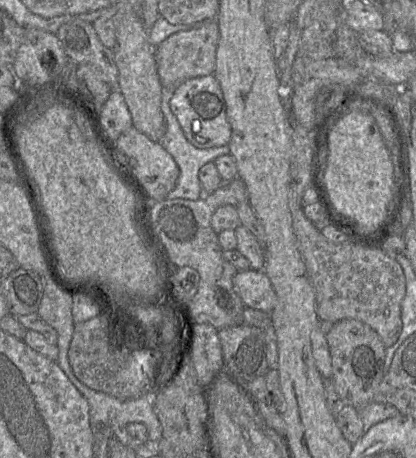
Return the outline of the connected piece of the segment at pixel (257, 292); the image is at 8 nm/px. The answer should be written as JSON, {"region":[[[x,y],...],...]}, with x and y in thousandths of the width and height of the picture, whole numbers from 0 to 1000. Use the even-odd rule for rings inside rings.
{"region":[[[575,590],[560,605],[560,627],[589,670],[649,683],[663,666],[663,642],[632,590]]]}

